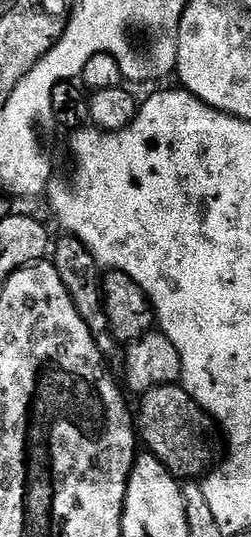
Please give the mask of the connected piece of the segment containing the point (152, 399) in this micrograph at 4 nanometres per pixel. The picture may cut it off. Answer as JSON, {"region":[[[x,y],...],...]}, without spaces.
{"region":[[[182,385],[158,386],[138,399],[137,434],[146,453],[153,455],[169,473],[180,480],[199,480],[220,461],[221,434],[211,415],[206,414]]]}

